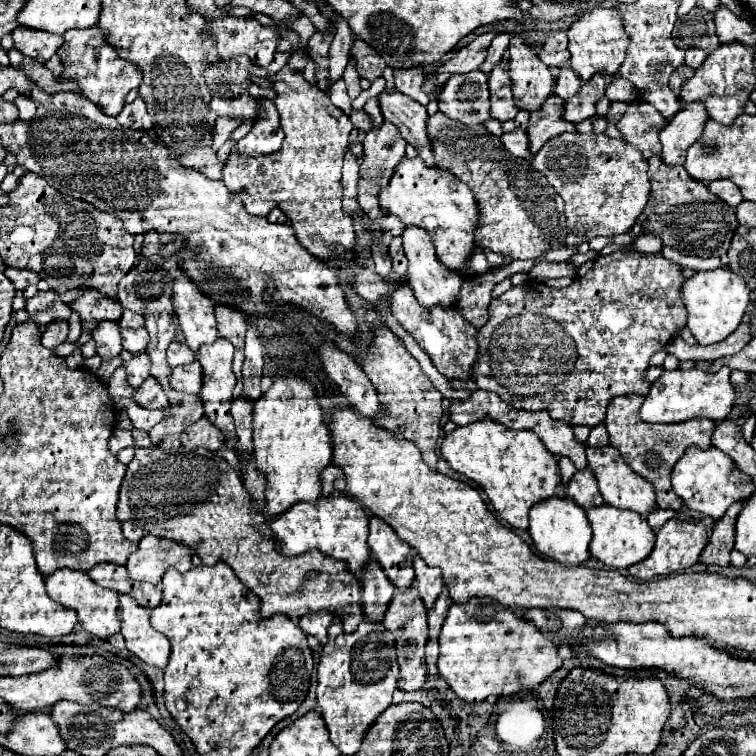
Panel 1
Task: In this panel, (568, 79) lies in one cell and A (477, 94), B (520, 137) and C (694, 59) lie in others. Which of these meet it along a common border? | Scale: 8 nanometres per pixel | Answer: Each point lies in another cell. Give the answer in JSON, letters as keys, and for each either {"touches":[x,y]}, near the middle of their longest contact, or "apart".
{"A":"apart","B":"apart","C":"apart"}

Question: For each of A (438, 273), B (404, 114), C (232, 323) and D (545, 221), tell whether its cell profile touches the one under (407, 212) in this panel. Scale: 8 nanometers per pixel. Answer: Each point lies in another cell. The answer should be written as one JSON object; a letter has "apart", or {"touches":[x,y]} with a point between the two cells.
{"A":{"touches":[434,250]},"B":{"touches":[425,163]},"C":"apart","D":{"touches":[473,195]}}

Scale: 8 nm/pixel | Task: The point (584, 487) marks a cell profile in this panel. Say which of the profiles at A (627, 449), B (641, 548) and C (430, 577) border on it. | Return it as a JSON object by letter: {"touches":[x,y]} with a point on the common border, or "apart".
{"A":"apart","B":{"touches":[595,506]},"C":"apart"}

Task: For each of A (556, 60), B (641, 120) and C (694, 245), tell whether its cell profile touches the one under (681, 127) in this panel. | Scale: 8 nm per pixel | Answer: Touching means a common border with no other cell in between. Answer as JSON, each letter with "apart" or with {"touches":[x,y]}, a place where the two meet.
{"A":"apart","B":{"touches":[658,137]},"C":{"touches":[668,163]}}

